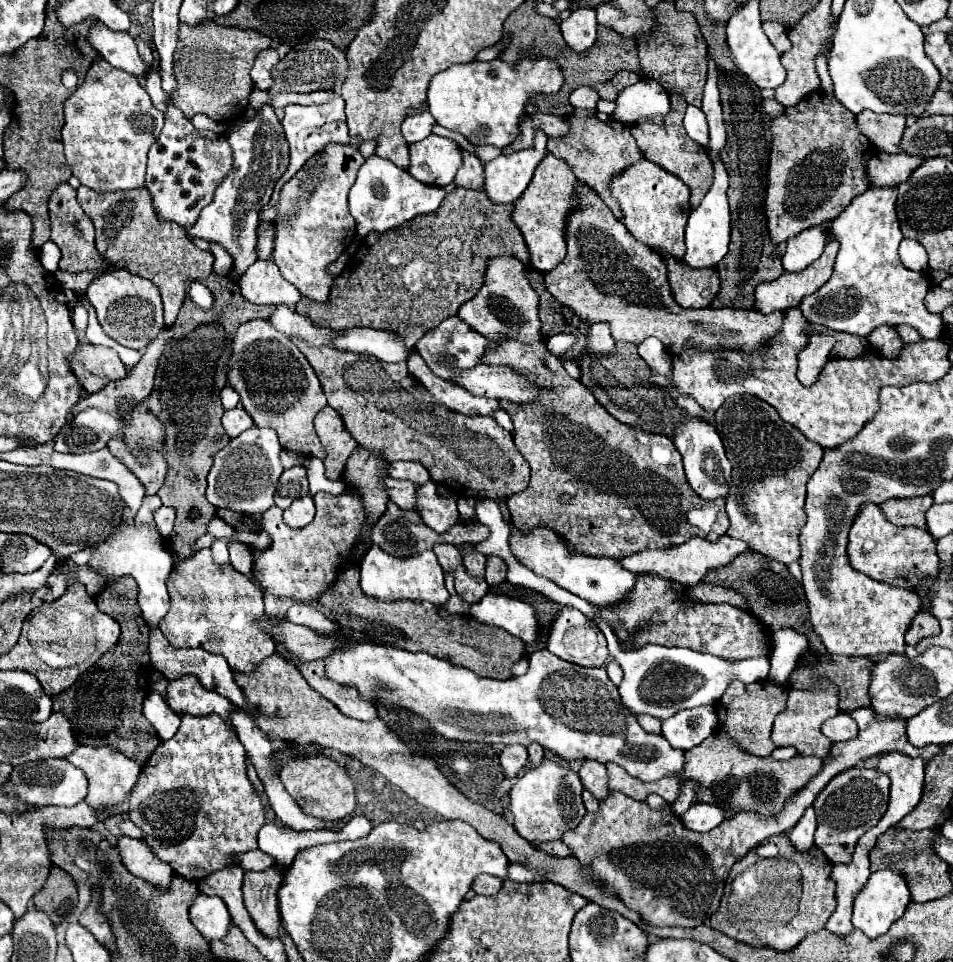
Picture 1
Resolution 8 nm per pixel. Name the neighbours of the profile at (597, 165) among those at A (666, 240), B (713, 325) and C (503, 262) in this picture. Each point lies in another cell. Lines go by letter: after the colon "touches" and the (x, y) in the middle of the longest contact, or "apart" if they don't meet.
A: touches (609, 190)
B: touches (601, 199)
C: apart

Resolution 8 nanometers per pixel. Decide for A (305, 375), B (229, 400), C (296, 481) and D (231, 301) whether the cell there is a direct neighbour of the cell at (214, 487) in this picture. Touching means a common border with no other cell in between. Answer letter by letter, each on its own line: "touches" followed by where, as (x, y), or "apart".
A: touches (274, 430)
B: apart
C: touches (276, 487)
D: touches (207, 476)

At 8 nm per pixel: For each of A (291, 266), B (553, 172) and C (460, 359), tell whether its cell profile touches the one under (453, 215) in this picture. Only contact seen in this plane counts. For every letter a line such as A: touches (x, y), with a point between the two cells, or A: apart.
A: touches (318, 301)
B: touches (521, 234)
C: touches (432, 329)

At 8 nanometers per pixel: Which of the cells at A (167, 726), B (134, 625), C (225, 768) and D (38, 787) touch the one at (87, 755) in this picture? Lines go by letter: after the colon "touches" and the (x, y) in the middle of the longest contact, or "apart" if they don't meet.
A: apart
B: touches (100, 747)
C: touches (135, 782)
D: touches (83, 773)

